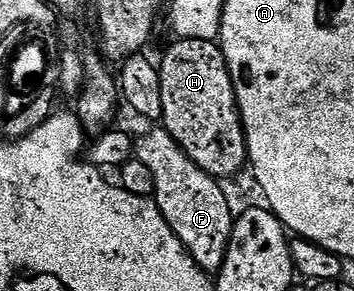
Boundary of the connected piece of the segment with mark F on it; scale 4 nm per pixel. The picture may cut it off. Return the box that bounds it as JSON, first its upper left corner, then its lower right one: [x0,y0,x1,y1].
[134,125,234,273]

